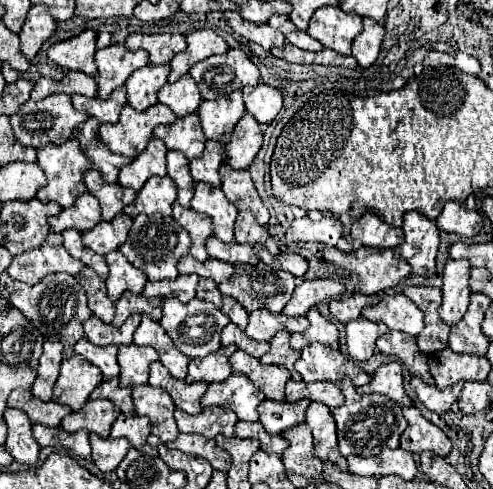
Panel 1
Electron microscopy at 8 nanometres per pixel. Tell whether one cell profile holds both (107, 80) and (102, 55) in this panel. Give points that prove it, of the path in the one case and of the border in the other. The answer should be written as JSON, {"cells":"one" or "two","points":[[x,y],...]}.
{"cells":"one","points":[[109,68]]}

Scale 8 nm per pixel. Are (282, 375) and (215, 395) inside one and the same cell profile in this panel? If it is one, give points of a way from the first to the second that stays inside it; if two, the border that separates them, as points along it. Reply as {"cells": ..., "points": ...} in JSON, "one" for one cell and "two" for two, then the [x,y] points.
{"cells":"two","points":[[233,372],[241,372],[242,374],[248,376],[248,378],[250,378],[250,380],[252,380],[252,382],[266,395],[266,399]]}

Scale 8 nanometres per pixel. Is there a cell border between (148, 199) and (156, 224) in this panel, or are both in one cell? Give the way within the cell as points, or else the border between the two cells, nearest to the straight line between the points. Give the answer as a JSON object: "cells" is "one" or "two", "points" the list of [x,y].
{"cells":"two","points":[[133,219],[136,216],[139,216],[140,214],[152,215],[160,213],[162,214],[162,216],[172,215]]}

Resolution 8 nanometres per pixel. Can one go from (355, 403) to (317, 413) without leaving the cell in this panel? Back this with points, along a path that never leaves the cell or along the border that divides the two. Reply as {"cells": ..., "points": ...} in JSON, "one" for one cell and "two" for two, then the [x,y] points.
{"cells":"two","points":[[331,409],[332,414],[335,418],[335,423],[337,424],[337,439],[339,451],[340,454],[342,454],[342,456],[346,457]]}

